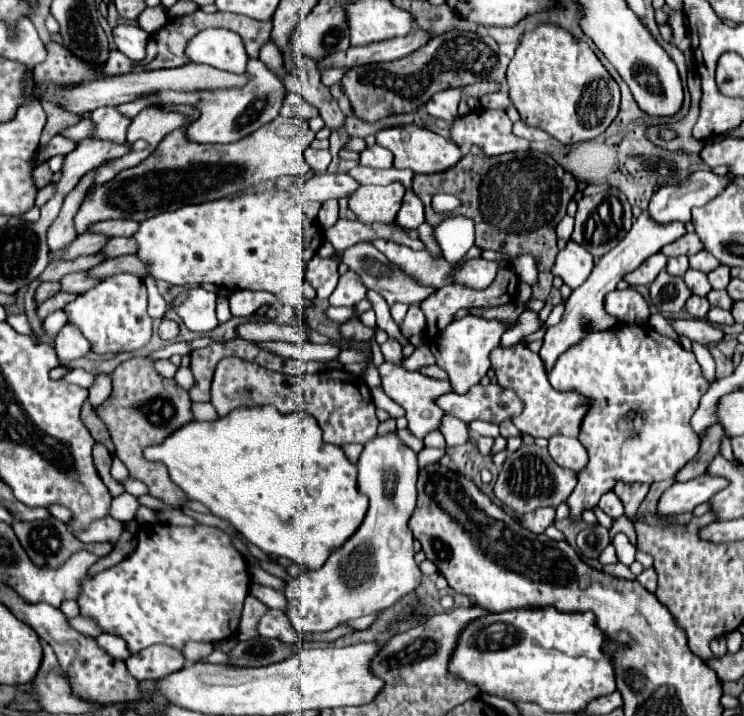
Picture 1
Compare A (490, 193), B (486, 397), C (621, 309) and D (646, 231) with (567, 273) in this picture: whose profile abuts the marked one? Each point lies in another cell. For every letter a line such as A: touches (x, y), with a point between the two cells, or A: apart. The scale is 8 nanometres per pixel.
A: touches (553, 260)
B: apart
C: apart
D: touches (587, 276)

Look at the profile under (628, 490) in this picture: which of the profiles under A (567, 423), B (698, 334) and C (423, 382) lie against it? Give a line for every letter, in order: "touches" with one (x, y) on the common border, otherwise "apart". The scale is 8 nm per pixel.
A: apart
B: apart
C: apart

